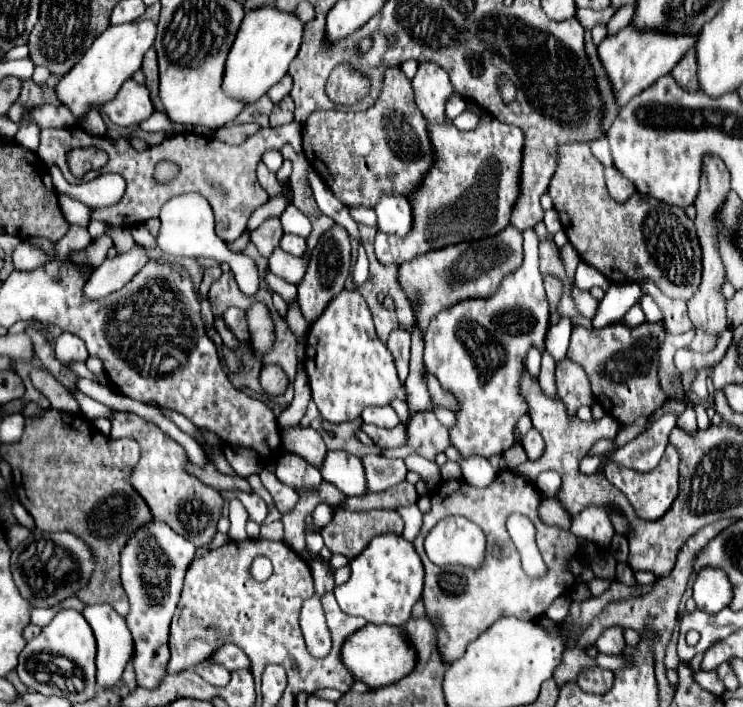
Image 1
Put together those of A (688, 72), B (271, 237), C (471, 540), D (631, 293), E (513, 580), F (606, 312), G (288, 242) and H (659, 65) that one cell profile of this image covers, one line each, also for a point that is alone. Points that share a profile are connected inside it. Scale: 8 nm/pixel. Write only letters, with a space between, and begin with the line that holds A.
A
B
C
D F
E
G
H

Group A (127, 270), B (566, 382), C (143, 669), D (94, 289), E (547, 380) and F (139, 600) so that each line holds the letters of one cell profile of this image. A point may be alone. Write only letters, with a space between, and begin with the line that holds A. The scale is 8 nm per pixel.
A D
B
C F
E

